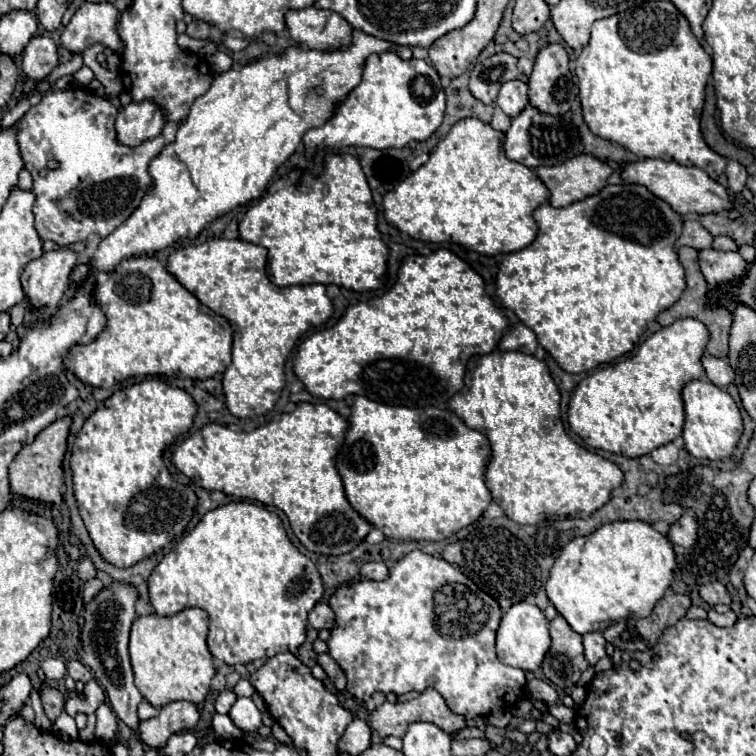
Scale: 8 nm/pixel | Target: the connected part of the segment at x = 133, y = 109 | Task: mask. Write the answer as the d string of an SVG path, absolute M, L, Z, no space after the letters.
M144 100L128 104L116 118L116 138L120 144L134 148L144 140L152 140L160 134L164 118L158 106Z

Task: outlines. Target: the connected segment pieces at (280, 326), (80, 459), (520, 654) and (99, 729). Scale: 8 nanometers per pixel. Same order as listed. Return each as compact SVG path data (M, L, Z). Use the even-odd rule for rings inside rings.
M212 238L198 246L178 248L166 260L166 270L190 294L194 294L204 306L224 316L232 324L232 330L234 330L232 362L224 370L222 390L224 390L226 406L230 414L236 418L254 418L254 416L268 414L272 410L284 386L284 362L292 352L292 348L296 346L298 338L304 332L324 324L332 316L332 302L326 296L326 288L322 284L306 284L306 286L290 286L290 288L274 286L266 274L266 254L268 252L262 246L256 246L238 238L236 240Z
M152 377L114 392L82 426L72 446L70 468L74 472L74 498L80 518L104 560L118 568L134 566L156 550L162 550L182 534L196 510L196 494L192 488L178 484L162 462L162 452L182 432L186 432L196 416L196 404L190 394L172 388Z
M518 602L502 614L502 622L500 622L500 628L496 632L496 654L498 654L498 660L502 664L514 666L514 668L520 668L526 672L534 672L540 668L548 648L550 648L548 620L544 618L544 614L538 606Z
M102 704L96 710L96 740L100 744L110 744L112 738L114 738L116 726L118 726L118 722L116 722L114 712L110 710L108 704Z

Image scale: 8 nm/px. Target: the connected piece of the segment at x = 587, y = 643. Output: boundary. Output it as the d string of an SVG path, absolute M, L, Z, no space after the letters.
M588 632L582 636L584 644L584 656L586 660L594 666L602 656L606 656L606 640L602 638L600 632Z

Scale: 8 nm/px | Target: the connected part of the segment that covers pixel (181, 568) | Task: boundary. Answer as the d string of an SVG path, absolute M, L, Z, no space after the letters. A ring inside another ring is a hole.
M230 502L226 506L218 506L210 512L204 514L204 518L176 544L174 550L170 550L162 560L160 564L152 570L150 578L148 578L148 594L150 594L150 604L154 608L154 612L158 616L174 616L178 614L180 610L186 610L186 608L202 608L208 612L210 616L210 632L207 635L207 645L210 654L218 660L222 660L224 664L248 664L252 660L260 660L260 658L272 658L284 650L288 652L296 652L300 648L300 644L304 642L306 638L306 616L308 612L314 608L314 604L322 598L324 594L324 588L322 588L322 580L320 580L320 574L314 566L314 562L310 558L306 558L304 554L298 552L298 548L288 540L286 536L286 530L282 528L282 522L276 514L268 512L266 508L260 508L256 504L250 504L250 502Z

